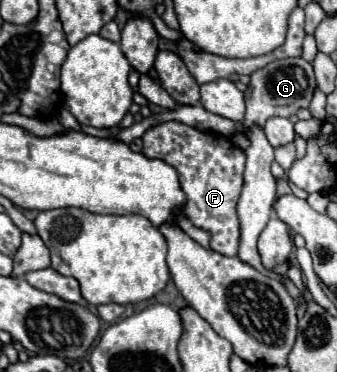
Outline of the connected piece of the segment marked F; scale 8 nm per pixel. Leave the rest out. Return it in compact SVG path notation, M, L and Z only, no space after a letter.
M167 121L145 131L143 155L151 159L163 159L165 163L171 163L177 169L181 187L187 195L185 205L187 219L195 227L205 229L211 235L213 251L227 257L237 255L241 231L235 207L243 187L243 169L245 169L243 151L223 135L203 133L179 121Z

